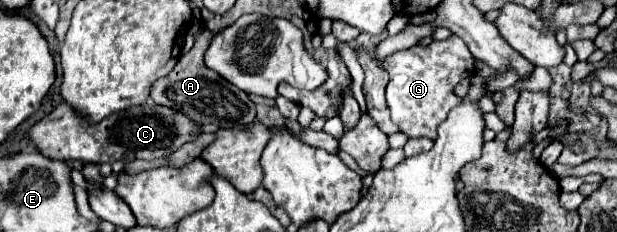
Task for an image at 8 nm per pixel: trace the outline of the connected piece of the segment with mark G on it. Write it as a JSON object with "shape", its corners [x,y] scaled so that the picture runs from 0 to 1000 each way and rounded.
{"shape":[[[729,155],[687,207],[668,198],[661,216],[639,224],[619,259],[619,284],[632,319],[626,431],[635,483],[635,526],[645,534],[648,560],[665,595],[690,586],[697,603],[707,603],[710,534],[723,517],[726,483],[739,448],[746,448],[746,422],[736,405],[736,371],[771,302],[771,259],[752,172]]]}

